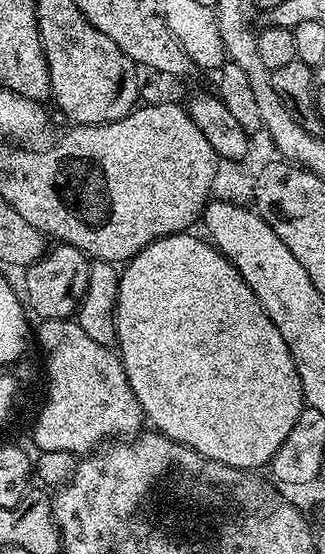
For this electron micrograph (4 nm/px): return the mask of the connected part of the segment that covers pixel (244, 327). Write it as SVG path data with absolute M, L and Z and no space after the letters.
M192 231L176 232L173 236L159 238L124 265L117 282L117 311L115 313L117 338L115 344L119 349L123 366L127 370L131 390L135 390L135 398L139 398L146 421L156 431L162 432L164 436L199 454L203 454L208 460L223 462L232 468L261 470L257 468L264 469L275 454L275 450L279 450L279 446L283 446L283 438L287 438L291 426L295 426L295 418L299 418L305 404L305 395L301 389L297 367L287 350L287 342L283 342L283 334L279 334L279 330L275 330L275 322L271 322L267 310L263 310L259 298L255 298L251 286L247 286L247 282L243 282L239 270L229 261L229 257L224 256L218 248L214 248L208 239L200 240L199 237L193 235Z

